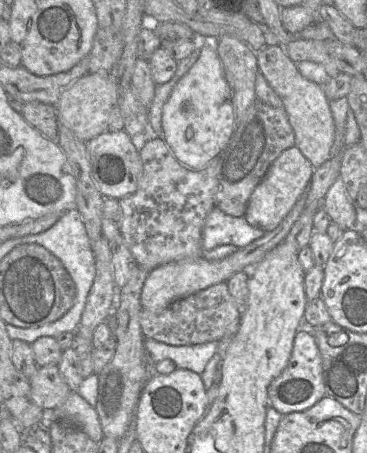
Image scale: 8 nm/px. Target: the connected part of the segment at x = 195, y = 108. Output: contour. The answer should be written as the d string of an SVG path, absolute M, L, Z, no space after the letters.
M203 45L198 60L176 83L162 107L162 138L187 169L202 170L228 144L236 119L231 91L215 47Z

